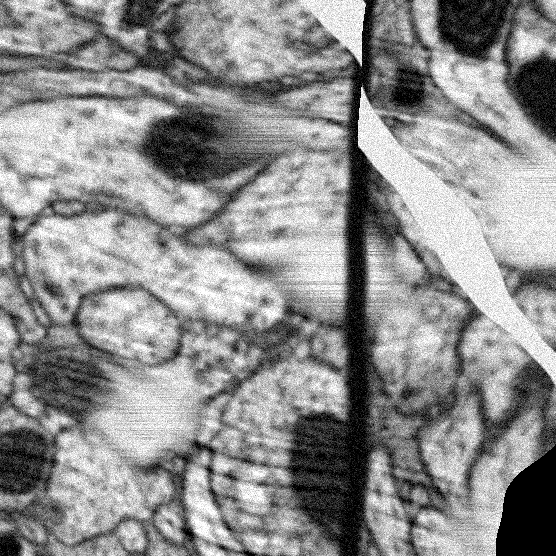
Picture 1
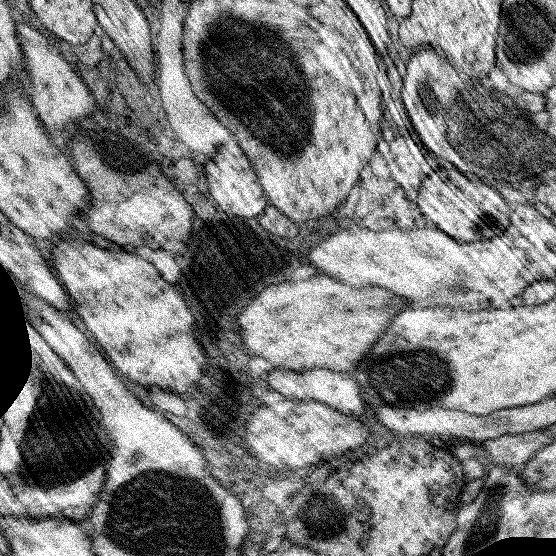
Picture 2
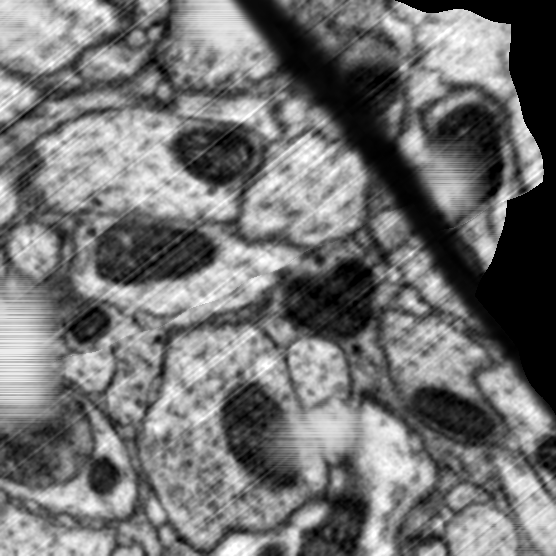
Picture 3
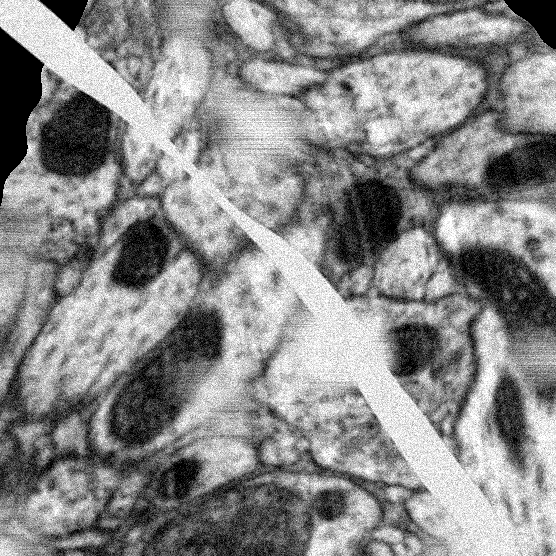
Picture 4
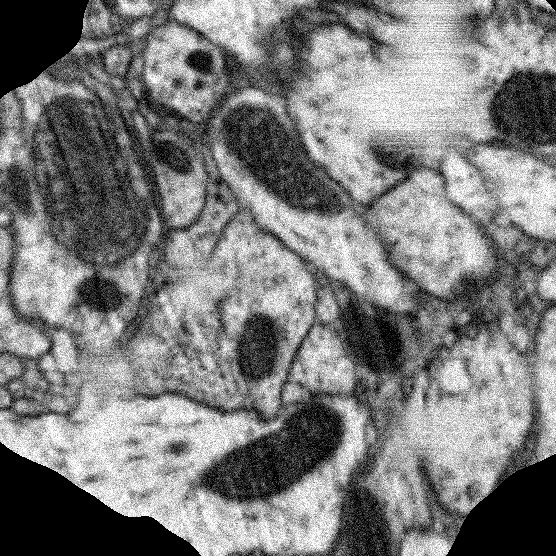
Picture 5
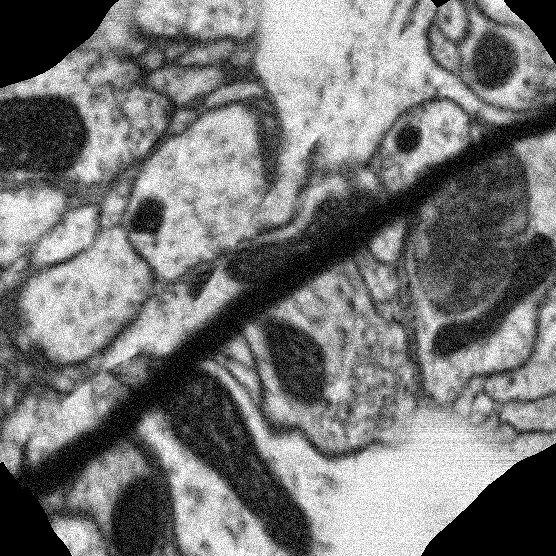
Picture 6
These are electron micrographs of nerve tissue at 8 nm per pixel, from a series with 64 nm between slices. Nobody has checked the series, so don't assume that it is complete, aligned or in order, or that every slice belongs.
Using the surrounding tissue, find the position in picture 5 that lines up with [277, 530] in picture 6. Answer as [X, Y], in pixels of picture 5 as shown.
[261, 485]

